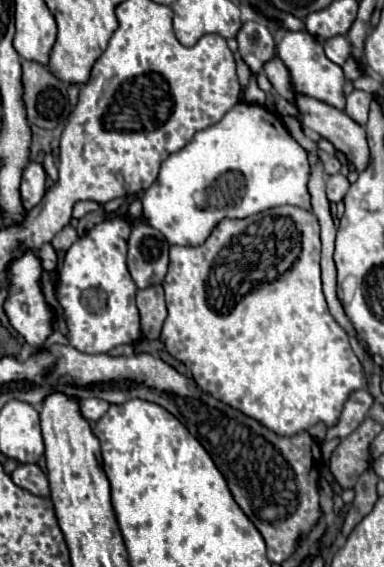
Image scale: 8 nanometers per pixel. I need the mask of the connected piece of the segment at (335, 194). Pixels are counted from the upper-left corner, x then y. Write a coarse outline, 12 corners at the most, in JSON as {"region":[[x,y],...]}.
{"region":[[342,174],[326,180],[330,202],[340,202],[348,192],[348,180]]}

